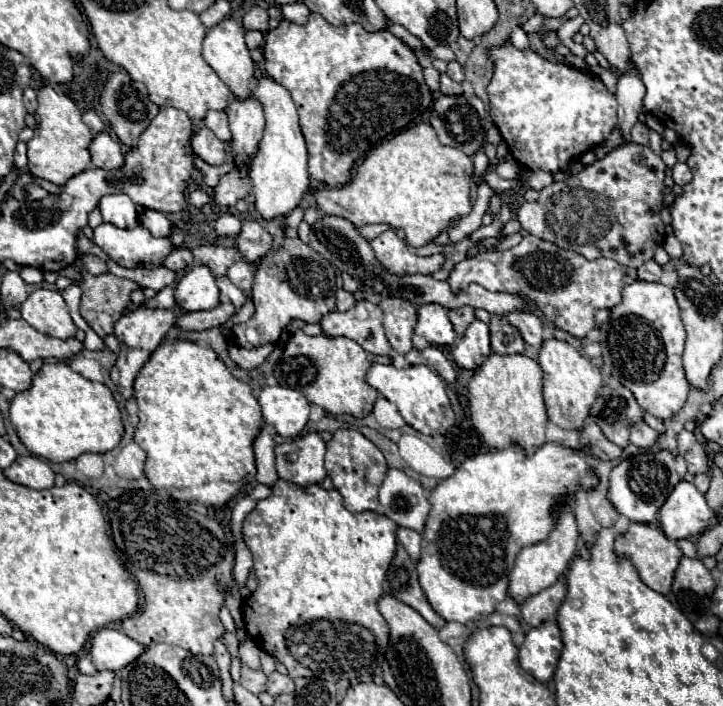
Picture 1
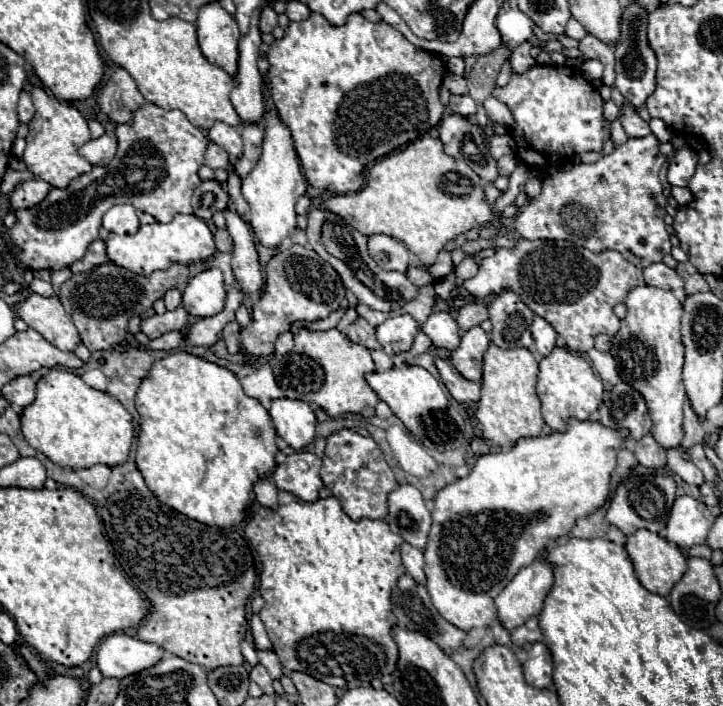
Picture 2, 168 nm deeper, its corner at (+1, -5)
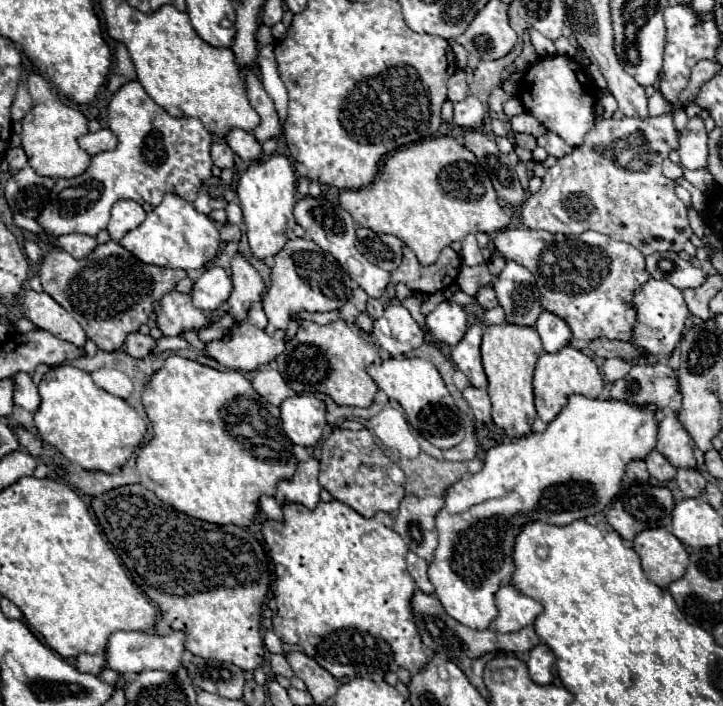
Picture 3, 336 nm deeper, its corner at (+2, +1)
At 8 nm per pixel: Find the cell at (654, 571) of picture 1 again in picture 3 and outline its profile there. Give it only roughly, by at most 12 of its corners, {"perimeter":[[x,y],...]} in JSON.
{"perimeter":[[665,528],[639,532],[633,550],[661,588],[689,564],[685,546]]}

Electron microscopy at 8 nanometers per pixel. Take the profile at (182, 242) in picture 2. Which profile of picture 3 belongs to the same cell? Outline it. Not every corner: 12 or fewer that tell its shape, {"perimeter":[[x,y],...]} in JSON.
{"perimeter":[[175,194],[119,244],[145,264],[195,270],[219,252],[209,216]]}

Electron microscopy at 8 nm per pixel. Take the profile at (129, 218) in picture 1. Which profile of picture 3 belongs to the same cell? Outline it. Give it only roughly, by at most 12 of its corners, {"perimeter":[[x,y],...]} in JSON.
{"perimeter":[[119,200],[111,208],[109,234],[121,240],[145,220],[137,202]]}

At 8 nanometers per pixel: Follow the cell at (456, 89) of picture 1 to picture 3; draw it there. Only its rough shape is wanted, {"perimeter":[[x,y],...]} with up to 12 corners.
{"perimeter":[[477,96],[455,102],[453,124],[479,128],[483,104]]}

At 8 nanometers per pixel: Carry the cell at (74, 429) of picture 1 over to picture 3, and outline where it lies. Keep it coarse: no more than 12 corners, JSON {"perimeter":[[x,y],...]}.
{"perimeter":[[75,366],[51,368],[33,418],[85,470],[123,466],[145,438],[135,408]]}

